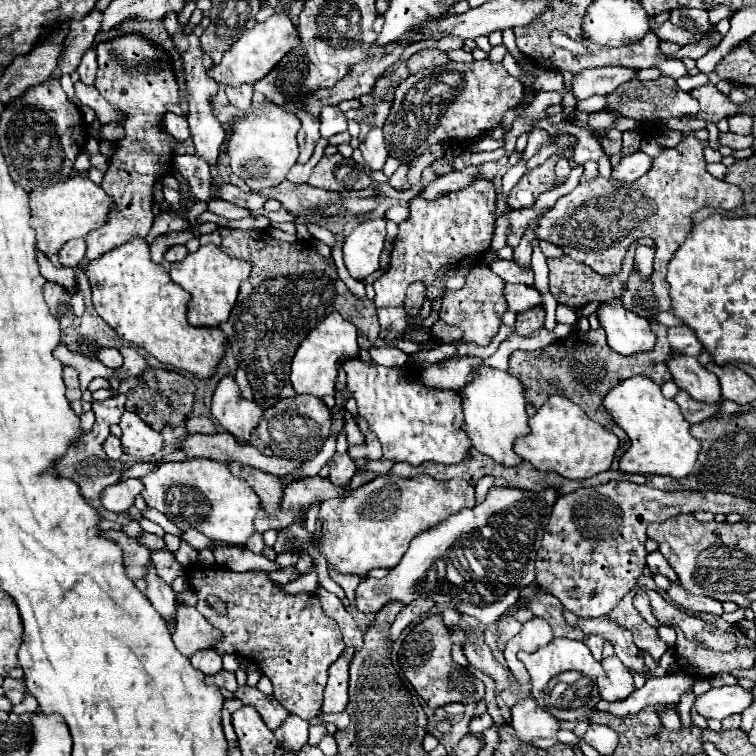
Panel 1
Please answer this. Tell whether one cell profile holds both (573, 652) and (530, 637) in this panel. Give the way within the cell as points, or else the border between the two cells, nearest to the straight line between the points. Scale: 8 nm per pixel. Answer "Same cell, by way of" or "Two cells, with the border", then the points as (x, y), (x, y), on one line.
Two cells, with the border (530, 682), (530, 676), (527, 674), (525, 665), (518, 659), (518, 653), (521, 650), (532, 652), (537, 648), (545, 647), (555, 638)

